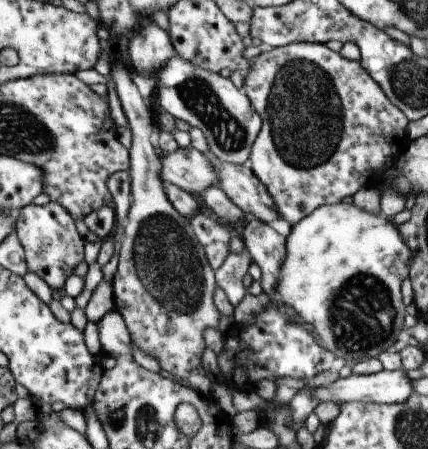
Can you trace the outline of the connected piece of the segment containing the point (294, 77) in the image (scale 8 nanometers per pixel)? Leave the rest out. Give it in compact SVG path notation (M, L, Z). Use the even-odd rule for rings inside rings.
M295 42L262 52L252 59L247 77L244 77L243 92L250 99L251 105L262 119L262 127L255 143L253 143L248 164L259 181L269 191L269 195L277 207L277 213L293 226L306 215L311 215L311 212L318 207L336 204L343 201L345 197L355 195L357 190L367 185L367 181L373 181L373 185L375 185L375 181L381 179L381 175L387 169L392 169L395 159L398 159L399 155L403 154L410 145L411 140L407 137L407 125L409 125L407 116L396 105L393 105L390 99L387 99L387 95L381 91L379 84L363 69L362 64L361 59L360 61L345 59L339 55L339 52L332 51L325 44Z

